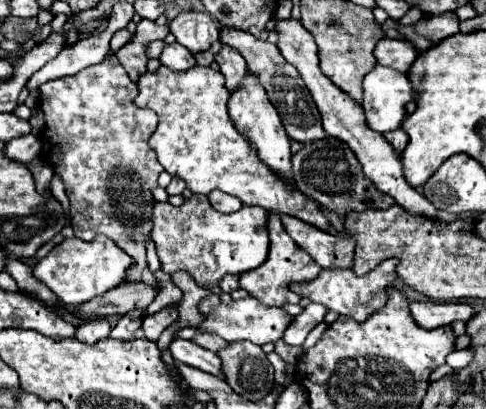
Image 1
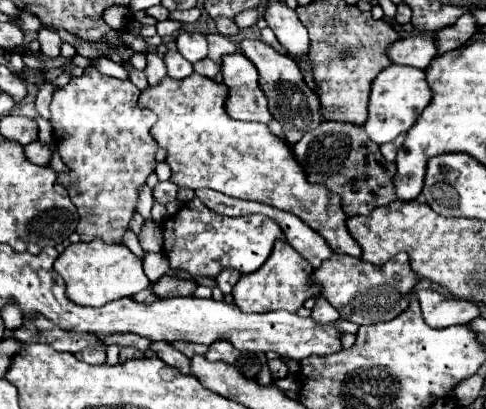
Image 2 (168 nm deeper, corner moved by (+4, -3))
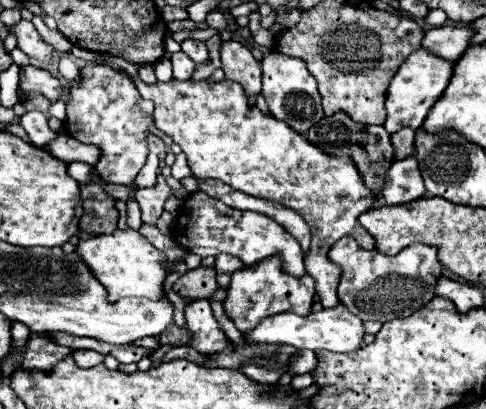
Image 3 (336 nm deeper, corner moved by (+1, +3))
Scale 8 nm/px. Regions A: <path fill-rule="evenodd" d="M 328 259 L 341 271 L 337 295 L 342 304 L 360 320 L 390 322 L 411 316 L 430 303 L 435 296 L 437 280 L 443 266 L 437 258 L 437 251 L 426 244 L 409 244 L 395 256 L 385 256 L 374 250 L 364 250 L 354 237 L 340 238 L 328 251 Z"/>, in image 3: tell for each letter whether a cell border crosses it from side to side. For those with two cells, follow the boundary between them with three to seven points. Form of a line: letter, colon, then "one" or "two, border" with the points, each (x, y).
A: one

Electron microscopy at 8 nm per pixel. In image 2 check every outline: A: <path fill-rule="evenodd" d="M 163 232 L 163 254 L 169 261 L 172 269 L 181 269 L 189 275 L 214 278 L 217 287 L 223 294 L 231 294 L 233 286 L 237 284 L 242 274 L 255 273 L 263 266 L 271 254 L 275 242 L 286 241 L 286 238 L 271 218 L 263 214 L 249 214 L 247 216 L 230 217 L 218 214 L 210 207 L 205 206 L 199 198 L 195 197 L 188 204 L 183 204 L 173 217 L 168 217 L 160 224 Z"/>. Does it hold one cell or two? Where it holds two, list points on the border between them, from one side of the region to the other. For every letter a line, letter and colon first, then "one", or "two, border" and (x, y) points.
A: two, border (241, 274), (229, 266), (224, 268), (215, 278)

